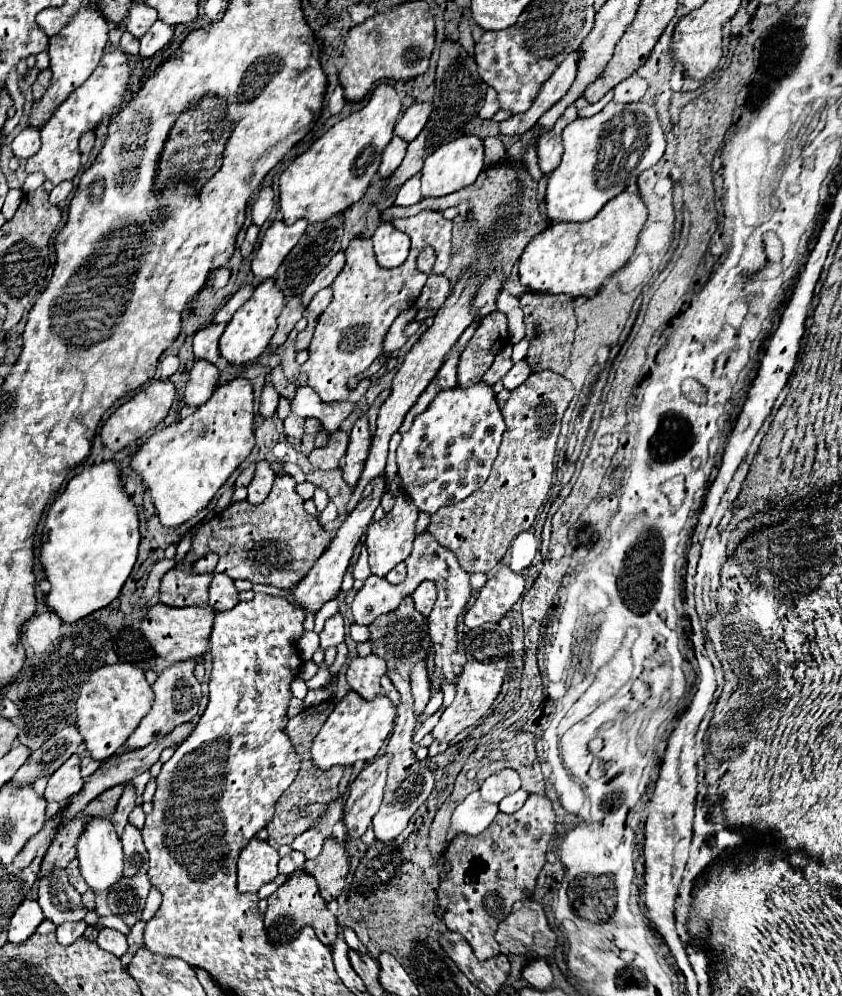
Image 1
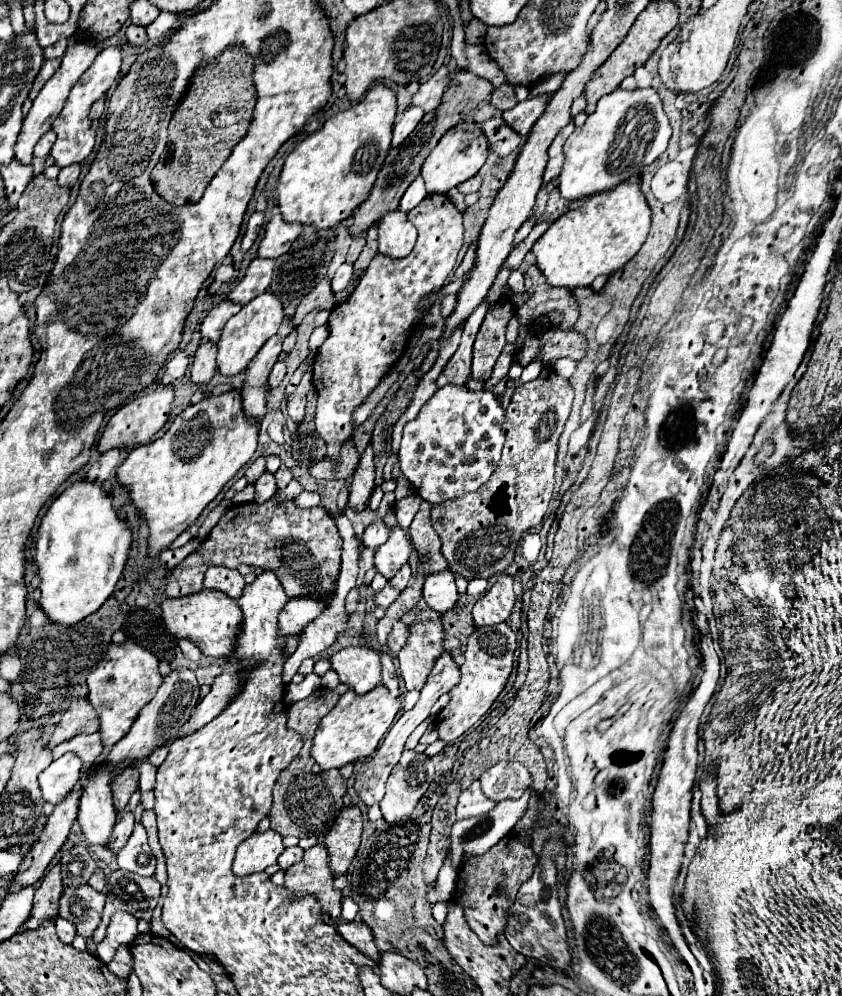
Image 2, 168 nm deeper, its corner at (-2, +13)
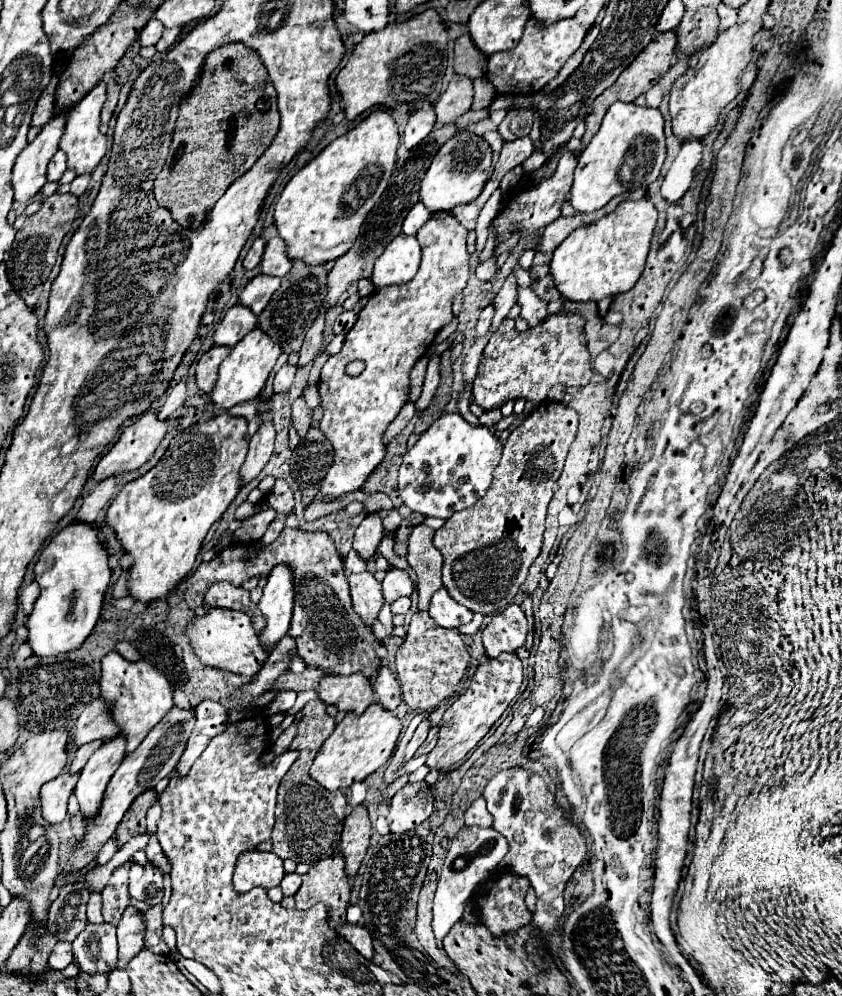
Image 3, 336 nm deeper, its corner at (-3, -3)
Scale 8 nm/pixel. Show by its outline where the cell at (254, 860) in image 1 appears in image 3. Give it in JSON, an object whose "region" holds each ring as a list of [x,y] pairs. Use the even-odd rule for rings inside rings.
{"region":[[[249,850],[249,852],[243,852],[237,860],[233,886],[241,894],[249,892],[255,886],[269,890],[273,886],[279,886],[283,876],[285,876],[283,860],[277,854]]]}

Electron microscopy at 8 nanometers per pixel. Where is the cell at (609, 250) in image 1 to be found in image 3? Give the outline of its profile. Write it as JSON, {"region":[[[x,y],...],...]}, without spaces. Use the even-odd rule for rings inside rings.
{"region":[[[641,198],[625,200],[601,220],[571,232],[553,252],[551,260],[553,280],[561,296],[573,302],[599,302],[607,296],[629,292],[645,268],[655,222],[657,208],[647,198]]]}

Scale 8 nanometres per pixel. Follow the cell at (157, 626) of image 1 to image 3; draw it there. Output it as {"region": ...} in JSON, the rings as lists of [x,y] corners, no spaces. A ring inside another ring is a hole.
{"region":[[[209,608],[209,614],[197,616],[191,622],[191,626],[187,628],[187,636],[189,636],[193,650],[197,650],[199,660],[213,668],[225,668],[229,672],[255,678],[267,660],[267,650],[263,650],[263,646],[259,644],[253,622],[245,612]]]}

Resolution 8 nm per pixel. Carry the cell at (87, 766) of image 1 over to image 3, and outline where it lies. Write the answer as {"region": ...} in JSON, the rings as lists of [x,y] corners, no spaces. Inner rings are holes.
{"region":[[[95,740],[95,742],[89,742],[89,744],[83,744],[75,756],[73,756],[73,762],[71,762],[71,772],[79,772],[83,768],[83,764],[89,760],[89,756],[101,746],[103,742],[101,740]]]}

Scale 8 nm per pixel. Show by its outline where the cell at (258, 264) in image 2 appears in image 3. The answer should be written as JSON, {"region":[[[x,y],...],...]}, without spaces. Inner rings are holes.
{"region":[[[257,274],[243,290],[239,302],[245,304],[247,308],[251,308],[255,314],[261,314],[263,308],[267,306],[267,302],[271,300],[273,292],[279,288],[279,278],[273,276],[265,276],[265,274]]]}

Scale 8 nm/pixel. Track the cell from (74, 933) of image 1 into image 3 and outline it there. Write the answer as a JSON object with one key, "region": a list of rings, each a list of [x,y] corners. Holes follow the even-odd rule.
{"region":[[[57,942],[55,948],[51,950],[49,956],[49,968],[53,970],[63,970],[73,962],[73,952],[71,952],[71,944],[69,942]]]}

